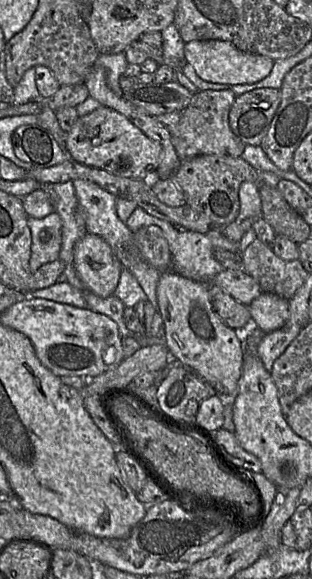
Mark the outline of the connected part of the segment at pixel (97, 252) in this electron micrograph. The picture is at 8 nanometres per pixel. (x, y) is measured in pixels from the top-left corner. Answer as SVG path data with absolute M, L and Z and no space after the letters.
M90 233L74 247L74 268L83 284L101 298L114 295L123 269L111 246Z

